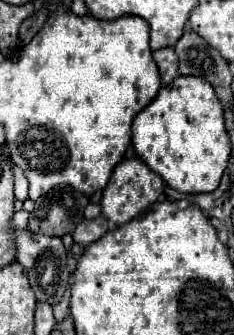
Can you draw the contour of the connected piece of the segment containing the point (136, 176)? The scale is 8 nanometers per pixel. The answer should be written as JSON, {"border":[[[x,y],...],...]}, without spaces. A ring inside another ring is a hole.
{"border":[[[124,158],[112,172],[108,186],[102,192],[102,214],[114,222],[116,226],[130,222],[136,214],[140,214],[142,210],[146,210],[152,202],[156,202],[162,196],[162,188],[164,182],[158,178],[158,174],[154,174],[152,170],[148,170],[148,166],[140,160],[140,158]]]}

